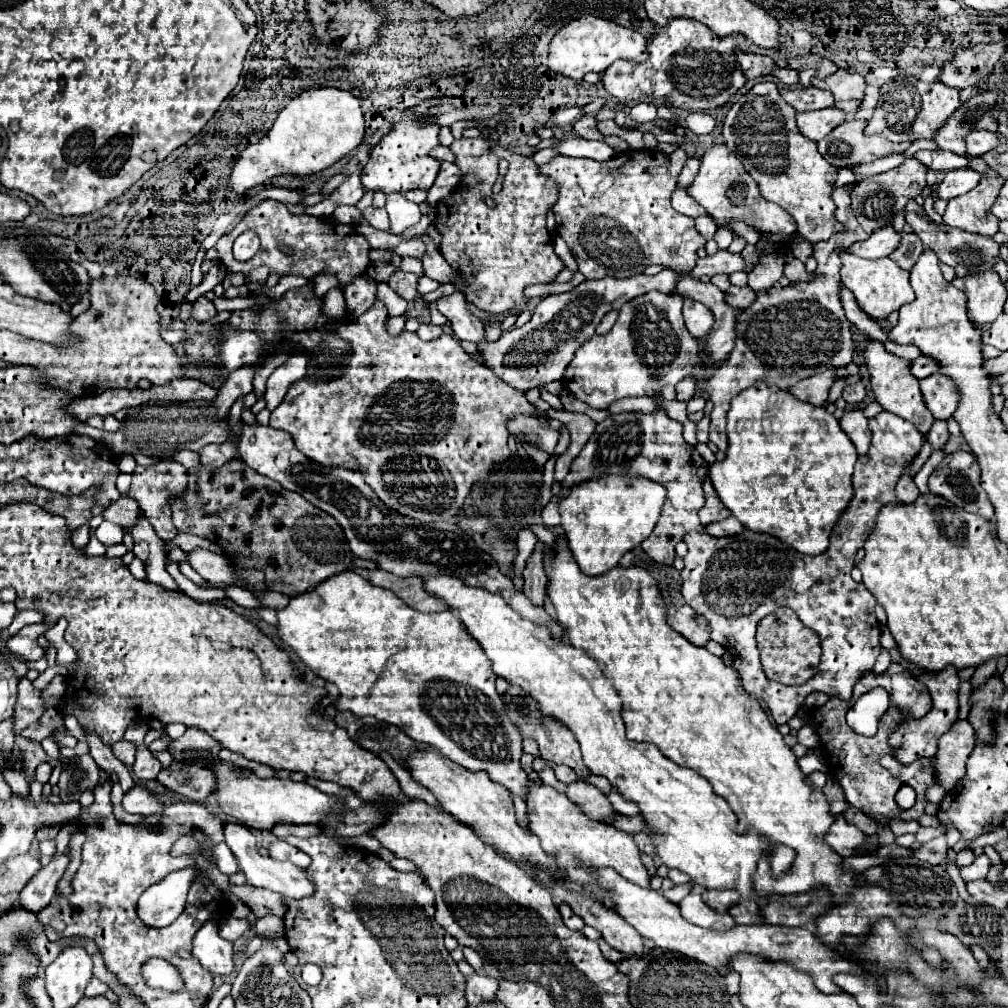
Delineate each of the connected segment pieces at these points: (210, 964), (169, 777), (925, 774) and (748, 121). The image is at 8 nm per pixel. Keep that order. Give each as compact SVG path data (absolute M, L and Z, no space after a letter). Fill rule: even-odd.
M216 913L196 933L192 941L192 957L200 961L200 965L216 975L230 975L234 971L232 959L232 943L218 935L218 919Z
M174 761L168 769L162 769L158 781L168 789L188 797L190 801L206 801L212 793L216 793L216 775L212 769L202 765L188 765Z
M830 699L826 705L814 709L810 713L810 725L820 735L820 743L828 753L830 759L830 775L842 785L846 793L846 801L858 809L862 809L868 817L878 823L878 817L886 819L902 819L912 821L924 815L926 791L936 785L936 771L934 771L934 757L922 757L910 765L896 761L894 757L874 755L874 753L854 753L854 731L846 725L846 711L848 705L840 703L838 699ZM902 785L908 785L916 791L916 805L908 811L900 809L896 803L896 793Z
M760 81L748 93L740 95L724 119L722 135L728 149L740 157L742 165L758 183L760 193L792 215L798 233L810 243L828 241L832 233L842 229L834 217L836 205L830 197L836 167L828 165L816 143L798 131L796 111L782 99L776 83Z

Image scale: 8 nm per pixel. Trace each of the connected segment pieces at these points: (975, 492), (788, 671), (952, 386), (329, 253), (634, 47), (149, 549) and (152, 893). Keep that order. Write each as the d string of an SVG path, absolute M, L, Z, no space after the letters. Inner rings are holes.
M954 451L946 455L942 465L930 475L928 487L932 493L960 505L964 511L994 521L992 505L980 487L980 465L972 453Z
M776 609L776 613L764 617L758 623L758 633L756 633L756 643L760 649L760 661L762 669L768 679L784 683L784 685L802 685L816 675L822 647L820 647L820 637L816 631L808 629L792 611Z
M934 373L920 381L926 407L932 411L934 419L950 419L960 403L960 393L952 377Z
M264 199L258 205L254 205L230 233L226 233L218 239L214 249L218 251L218 259L222 261L222 265L226 267L228 273L248 275L250 271L254 271L258 267L268 267L270 273L278 273L282 277L284 275L300 275L300 277L308 279L310 283L314 281L316 275L328 273L328 275L336 275L340 291L344 291L350 283L354 283L356 277L364 275L370 265L370 257L368 257L370 243L362 233L356 231L356 225L342 225L342 223L336 225L336 221L326 219L326 217L292 215L284 203L272 201L272 199ZM244 231L254 231L260 237L262 245L250 261L240 263L232 257L232 243ZM280 245L290 247L292 253L290 255L284 253L280 249Z
M586 15L580 19L570 21L564 25L550 43L550 55L548 55L548 69L552 73L568 75L576 81L582 81L582 77L590 71L602 73L606 71L614 61L618 59L630 59L630 61L646 61L646 37L642 37L634 29L620 27L608 19Z
M144 511L134 519L132 527L122 527L124 533L130 533L134 539L134 555L144 561L146 565L146 579L158 581L158 585L164 585L166 589L178 589L170 573L166 571L166 543L156 535L152 529L148 517Z
M186 867L172 871L162 881L150 885L138 899L138 919L154 929L162 929L174 923L186 907L186 897L196 875L198 873L194 867Z

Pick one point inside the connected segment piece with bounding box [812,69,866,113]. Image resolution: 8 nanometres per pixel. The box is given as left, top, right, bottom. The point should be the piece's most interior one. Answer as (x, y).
(847, 88)

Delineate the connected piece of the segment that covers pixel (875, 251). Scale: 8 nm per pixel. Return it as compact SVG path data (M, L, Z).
M892 225L884 229L876 229L866 241L856 241L854 245L848 247L848 253L856 253L858 257L864 259L880 259L888 257L900 243L900 235L892 229Z

